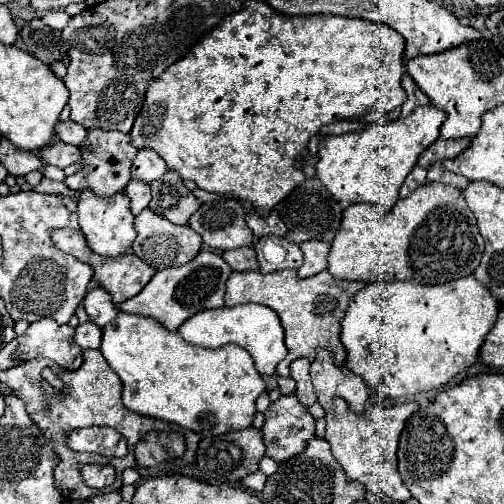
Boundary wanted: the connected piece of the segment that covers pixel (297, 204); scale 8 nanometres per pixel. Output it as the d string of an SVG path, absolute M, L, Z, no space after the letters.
M307 178L297 190L293 190L283 202L275 206L275 210L281 214L281 220L287 226L287 240L289 242L305 242L305 240L323 240L331 242L335 232L341 224L341 204L333 200L333 196L325 190L325 186L317 178Z

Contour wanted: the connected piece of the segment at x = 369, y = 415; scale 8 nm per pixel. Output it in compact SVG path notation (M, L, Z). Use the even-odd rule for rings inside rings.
M341 398L333 400L333 414L325 416L327 420L327 434L325 440L331 444L331 452L345 470L345 474L363 484L371 494L385 494L395 502L407 502L411 498L409 490L403 486L399 470L397 470L397 444L399 434L407 422L407 418L417 412L419 406L415 402L396 404L390 408L375 405L363 412L355 414L349 410L347 402Z

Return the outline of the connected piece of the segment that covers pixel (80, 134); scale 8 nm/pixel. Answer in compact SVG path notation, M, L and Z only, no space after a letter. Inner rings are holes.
M59 122L57 126L57 136L67 142L67 144L73 144L73 146L81 146L87 138L87 130L75 122Z

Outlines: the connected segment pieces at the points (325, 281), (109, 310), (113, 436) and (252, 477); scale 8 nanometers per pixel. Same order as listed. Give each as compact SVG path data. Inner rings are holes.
M281 270L275 274L261 274L261 272L233 272L227 280L225 292L225 306L235 304L263 304L277 312L285 330L285 344L289 354L277 364L279 376L289 376L289 364L297 358L307 358L313 362L319 348L325 348L333 354L335 364L345 364L345 348L339 340L341 320L349 306L353 294L357 294L365 284L363 282L345 282L335 280L329 272L319 272L311 278L299 278L295 270Z
M93 288L93 290L85 296L83 308L85 308L89 320L91 320L93 324L97 324L99 328L103 328L103 326L107 326L109 322L113 322L113 316L117 316L117 312L119 312L117 306L111 302L109 294L107 294L105 290L101 290L101 288Z
M105 426L71 430L67 434L67 448L73 452L91 452L107 458L125 458L127 454L125 438L117 430Z
M257 470L255 474L249 474L247 478L243 478L243 480L241 480L241 486L243 486L245 490L253 492L253 494L259 494L259 492L263 490L263 486L265 486L265 480L267 480L267 476L265 476L261 470Z

